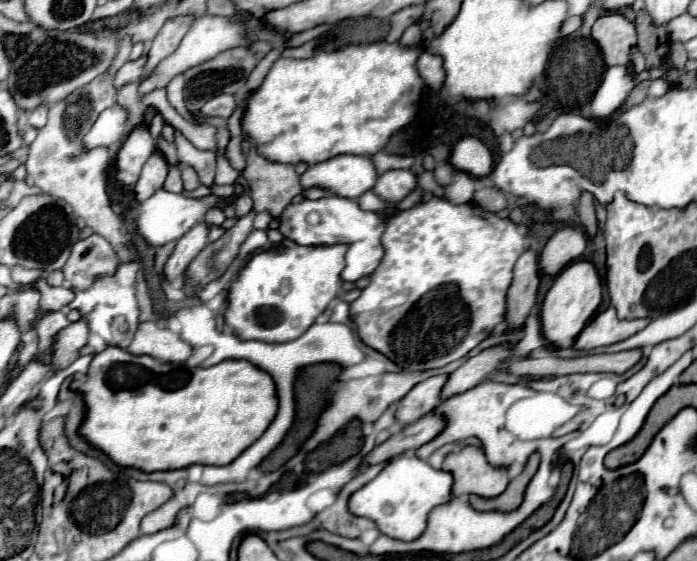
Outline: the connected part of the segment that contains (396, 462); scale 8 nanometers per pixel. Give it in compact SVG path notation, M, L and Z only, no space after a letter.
M401 455L389 461L389 465L365 487L361 487L349 499L349 511L357 517L373 519L377 529L399 541L415 541L427 529L427 517L433 507L449 503L453 499L453 477L445 471L433 469L427 461L411 455Z

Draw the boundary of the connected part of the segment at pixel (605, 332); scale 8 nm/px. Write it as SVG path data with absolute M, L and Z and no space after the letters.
M609 307L603 313L595 315L593 321L579 333L573 349L577 351L589 351L595 347L607 347L613 343L619 343L633 333L639 333L643 327L647 327L651 319L631 319L621 321L615 317L615 309Z

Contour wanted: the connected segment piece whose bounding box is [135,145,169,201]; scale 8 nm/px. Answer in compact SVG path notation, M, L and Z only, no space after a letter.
M155 145L151 157L147 159L147 163L143 165L143 171L141 171L141 177L135 185L135 195L139 201L145 201L149 199L157 189L163 187L163 181L167 177L167 163L163 161L163 155L159 151L159 147Z

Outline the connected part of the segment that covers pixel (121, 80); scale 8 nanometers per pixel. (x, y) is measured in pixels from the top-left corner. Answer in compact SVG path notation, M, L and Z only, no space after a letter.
M145 55L143 57L139 57L137 61L127 61L115 75L113 75L113 87L115 89L121 89L121 87L125 87L127 83L131 83L131 81L137 81L139 79L139 75L141 75L141 69L143 69L143 65L145 65Z

